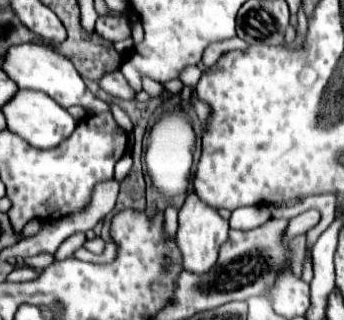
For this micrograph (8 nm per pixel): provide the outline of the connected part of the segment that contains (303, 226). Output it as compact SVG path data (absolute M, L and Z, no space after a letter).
M309 209L309 211L293 217L293 219L289 221L289 227L287 227L287 233L285 233L287 241L291 241L295 235L307 233L311 227L315 227L315 225L319 223L319 219L321 219L321 213L319 213L317 209Z

